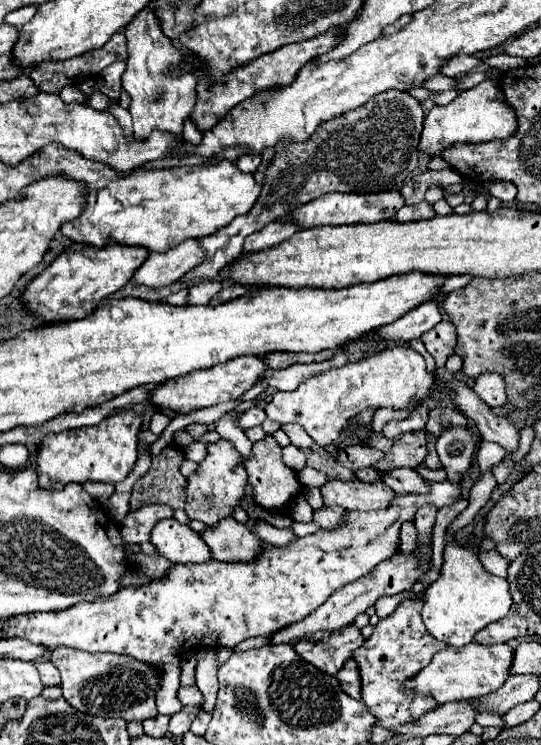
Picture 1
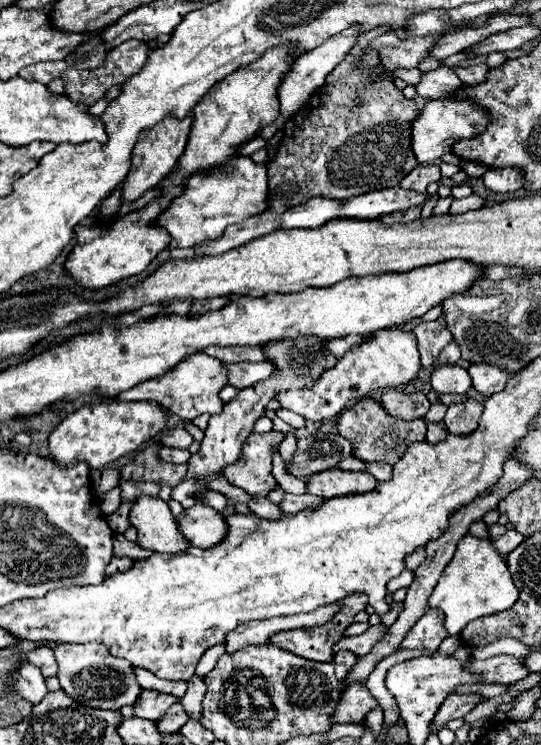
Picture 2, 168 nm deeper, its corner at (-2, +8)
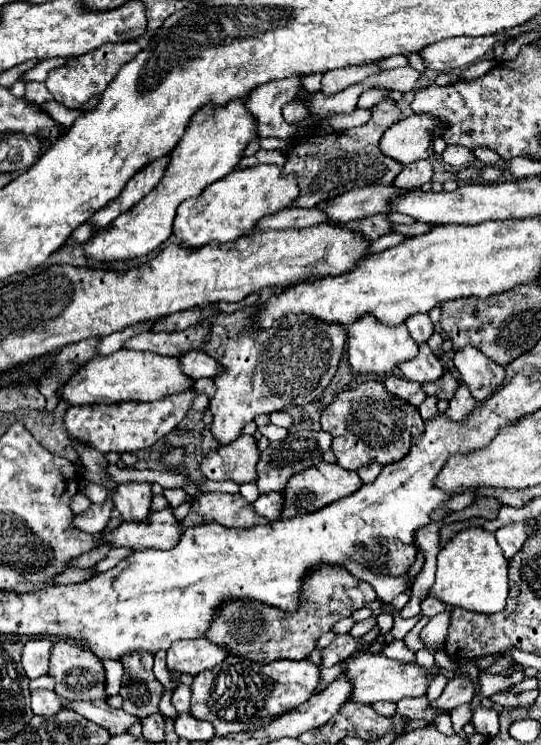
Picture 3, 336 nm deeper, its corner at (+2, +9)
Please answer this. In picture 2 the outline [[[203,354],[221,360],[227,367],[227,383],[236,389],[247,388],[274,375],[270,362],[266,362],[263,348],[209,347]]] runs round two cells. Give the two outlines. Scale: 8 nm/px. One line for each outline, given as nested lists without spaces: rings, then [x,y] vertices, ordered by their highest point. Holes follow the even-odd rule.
[[[261,346],[257,347],[209,347],[203,354],[215,357],[217,360],[227,363],[260,362],[266,357]]]
[[[270,362],[227,363],[227,383],[236,389],[247,388],[274,375]]]

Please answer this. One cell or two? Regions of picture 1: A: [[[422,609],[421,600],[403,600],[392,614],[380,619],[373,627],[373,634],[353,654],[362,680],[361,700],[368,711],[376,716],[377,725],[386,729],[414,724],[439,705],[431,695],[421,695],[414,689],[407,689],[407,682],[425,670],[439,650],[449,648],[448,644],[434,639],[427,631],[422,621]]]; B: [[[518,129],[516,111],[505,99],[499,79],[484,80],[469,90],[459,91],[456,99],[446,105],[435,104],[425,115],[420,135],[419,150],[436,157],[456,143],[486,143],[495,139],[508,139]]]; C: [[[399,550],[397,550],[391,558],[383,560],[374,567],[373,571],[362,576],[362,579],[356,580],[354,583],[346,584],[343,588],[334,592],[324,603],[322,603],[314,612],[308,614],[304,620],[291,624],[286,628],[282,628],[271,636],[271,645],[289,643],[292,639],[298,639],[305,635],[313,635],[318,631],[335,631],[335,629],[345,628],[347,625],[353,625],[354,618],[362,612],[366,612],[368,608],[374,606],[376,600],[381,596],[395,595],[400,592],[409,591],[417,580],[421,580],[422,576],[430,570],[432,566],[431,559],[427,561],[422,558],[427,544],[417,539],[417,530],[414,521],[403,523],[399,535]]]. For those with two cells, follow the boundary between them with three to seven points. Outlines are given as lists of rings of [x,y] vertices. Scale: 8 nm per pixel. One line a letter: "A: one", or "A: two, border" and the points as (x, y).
A: one
B: one
C: two, border (417, 539), (412, 551), (399, 549)

